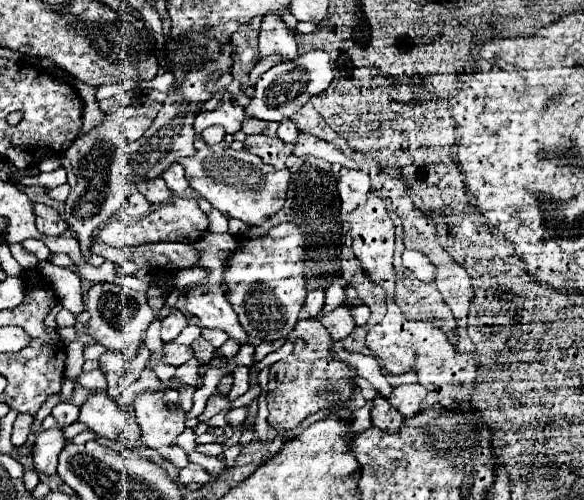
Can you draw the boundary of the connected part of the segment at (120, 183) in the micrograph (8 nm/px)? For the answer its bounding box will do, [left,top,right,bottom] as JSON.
[60,112,132,254]

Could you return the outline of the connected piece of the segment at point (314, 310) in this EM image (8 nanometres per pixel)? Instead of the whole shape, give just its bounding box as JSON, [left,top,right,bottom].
[304,290,324,316]

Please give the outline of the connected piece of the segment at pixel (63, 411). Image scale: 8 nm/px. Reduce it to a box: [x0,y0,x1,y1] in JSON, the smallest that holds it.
[52,402,78,428]

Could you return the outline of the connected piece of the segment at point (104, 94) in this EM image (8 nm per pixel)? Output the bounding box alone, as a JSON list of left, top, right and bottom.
[96,82,138,100]

